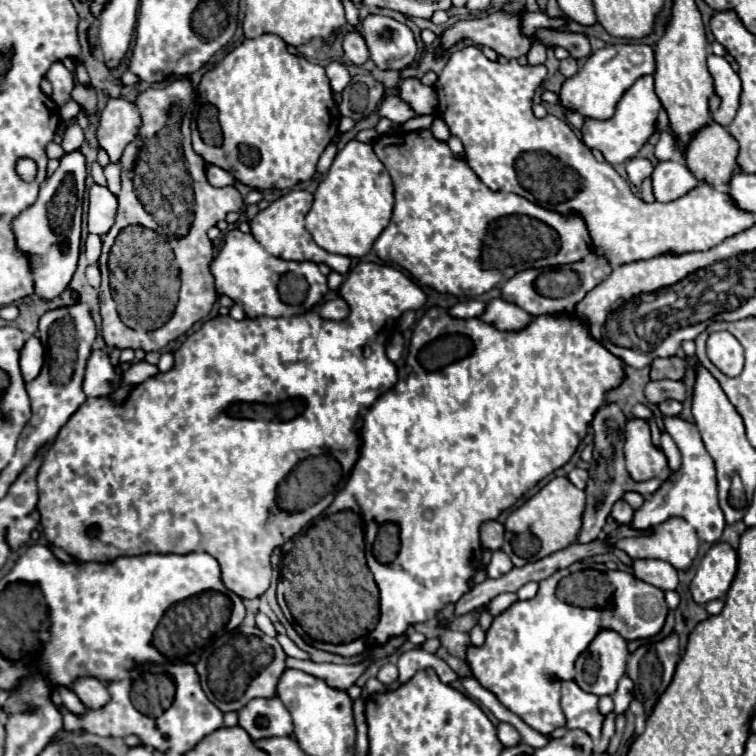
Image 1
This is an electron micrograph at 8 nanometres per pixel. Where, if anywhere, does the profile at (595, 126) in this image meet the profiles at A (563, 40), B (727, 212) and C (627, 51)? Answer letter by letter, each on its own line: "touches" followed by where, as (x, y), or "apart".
A: apart
B: touches (586, 145)
C: touches (619, 100)

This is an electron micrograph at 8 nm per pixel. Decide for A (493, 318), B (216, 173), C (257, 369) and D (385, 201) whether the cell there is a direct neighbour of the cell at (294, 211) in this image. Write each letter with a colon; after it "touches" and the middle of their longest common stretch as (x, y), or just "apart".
A: apart
B: apart
C: touches (349, 269)
D: touches (314, 239)

